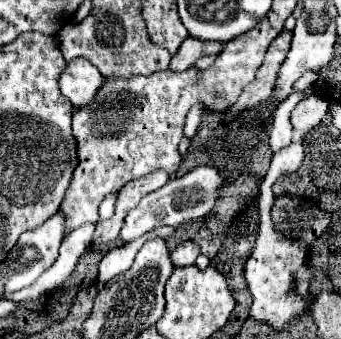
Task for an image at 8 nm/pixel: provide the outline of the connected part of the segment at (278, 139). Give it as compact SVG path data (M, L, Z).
M310 88L306 94L290 94L274 112L272 116L272 128L270 128L270 146L272 146L272 152L276 150L282 150L286 144L292 142L292 124L290 124L290 112L292 108L308 94L312 94L314 90Z

